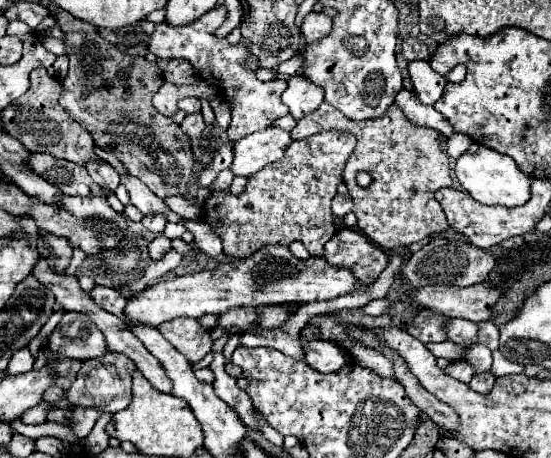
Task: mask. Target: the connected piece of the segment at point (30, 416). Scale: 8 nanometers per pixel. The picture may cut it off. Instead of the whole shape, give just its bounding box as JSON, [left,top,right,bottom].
[21,403,51,423]

